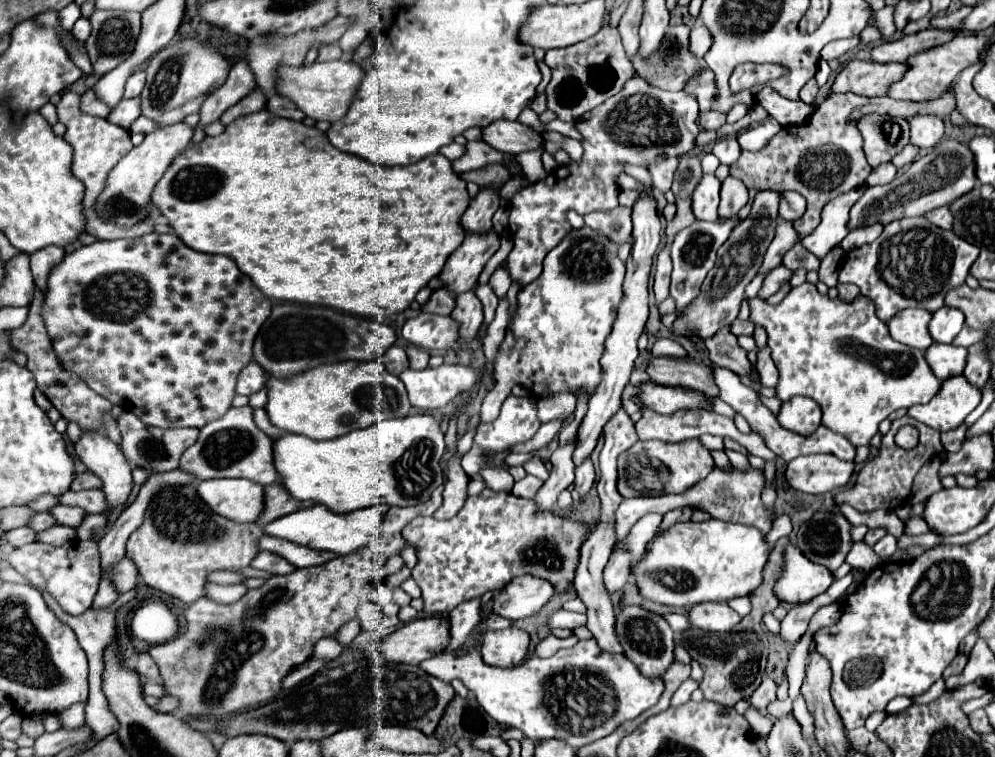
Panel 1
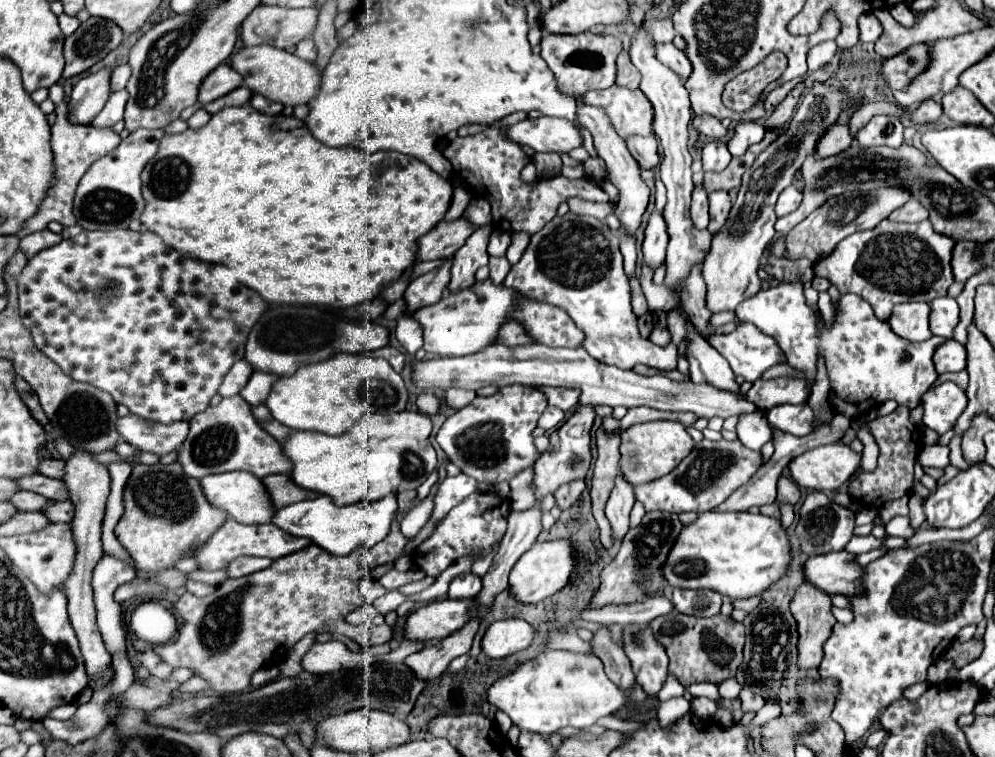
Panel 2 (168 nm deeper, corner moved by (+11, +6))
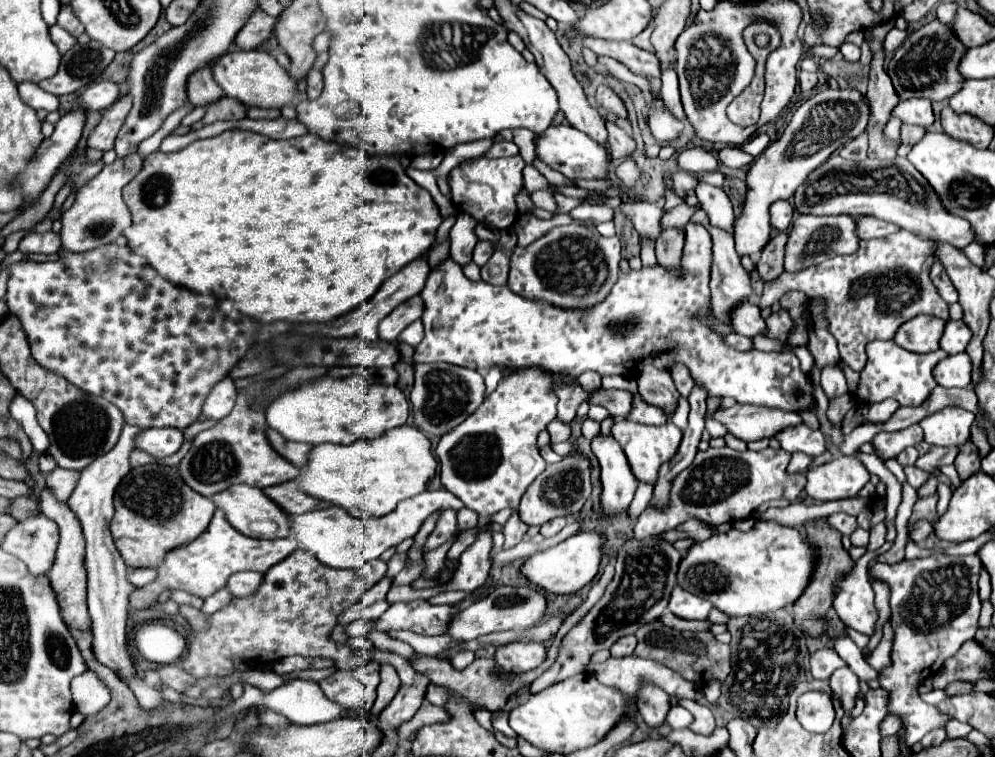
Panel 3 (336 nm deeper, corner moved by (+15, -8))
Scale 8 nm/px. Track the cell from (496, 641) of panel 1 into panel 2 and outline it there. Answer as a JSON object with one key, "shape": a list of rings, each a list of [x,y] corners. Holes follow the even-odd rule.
{"shape":[[[499,620],[487,628],[481,640],[481,650],[489,658],[505,658],[509,654],[525,650],[531,644],[531,640],[533,628],[525,620]]]}

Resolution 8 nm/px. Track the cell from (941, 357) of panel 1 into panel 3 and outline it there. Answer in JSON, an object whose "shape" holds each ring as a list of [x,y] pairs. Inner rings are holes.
{"shape":[[[965,352],[949,356],[937,364],[933,376],[943,388],[967,388],[971,386],[971,358]]]}

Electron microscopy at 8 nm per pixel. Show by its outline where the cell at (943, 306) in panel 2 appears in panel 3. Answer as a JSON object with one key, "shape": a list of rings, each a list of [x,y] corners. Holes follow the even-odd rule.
{"shape":[[[949,320],[939,344],[941,344],[941,348],[943,348],[947,354],[959,354],[959,352],[965,352],[971,336],[973,336],[973,334],[971,334],[969,326],[965,326],[965,322]]]}

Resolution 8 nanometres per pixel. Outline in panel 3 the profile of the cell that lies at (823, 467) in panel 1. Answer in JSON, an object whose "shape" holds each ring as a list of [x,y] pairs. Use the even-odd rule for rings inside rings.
{"shape":[[[835,456],[829,464],[817,466],[807,474],[807,494],[815,500],[855,498],[869,482],[867,468],[855,456]]]}

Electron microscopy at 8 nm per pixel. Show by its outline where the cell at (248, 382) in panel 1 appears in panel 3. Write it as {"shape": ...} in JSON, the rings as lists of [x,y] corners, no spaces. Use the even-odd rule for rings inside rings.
{"shape":[[[223,378],[209,392],[209,396],[207,396],[205,404],[203,404],[201,414],[207,416],[207,418],[221,420],[221,418],[225,418],[233,410],[235,400],[237,400],[237,390],[233,386],[233,380],[231,378]]]}

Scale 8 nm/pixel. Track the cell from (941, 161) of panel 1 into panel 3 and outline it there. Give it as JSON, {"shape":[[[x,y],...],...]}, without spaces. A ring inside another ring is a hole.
{"shape":[[[801,214],[793,222],[793,230],[789,234],[789,242],[785,246],[785,270],[799,272],[805,266],[821,264],[823,260],[853,254],[859,248],[859,238],[855,234],[855,218],[853,216],[809,216]]]}

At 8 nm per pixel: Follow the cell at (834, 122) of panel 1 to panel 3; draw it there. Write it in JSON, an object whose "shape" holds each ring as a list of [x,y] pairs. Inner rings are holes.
{"shape":[[[679,204],[667,212],[663,212],[661,216],[661,226],[663,228],[683,228],[689,222],[689,216],[693,214],[693,210],[697,210],[699,206],[687,206],[687,204]]]}

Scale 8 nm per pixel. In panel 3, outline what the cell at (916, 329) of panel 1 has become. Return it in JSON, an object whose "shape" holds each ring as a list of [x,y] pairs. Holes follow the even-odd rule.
{"shape":[[[919,314],[901,326],[893,340],[909,352],[933,352],[939,348],[945,324],[943,318]]]}

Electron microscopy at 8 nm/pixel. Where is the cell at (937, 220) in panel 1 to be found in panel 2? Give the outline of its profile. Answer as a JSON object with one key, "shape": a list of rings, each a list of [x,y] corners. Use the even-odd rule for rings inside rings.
{"shape":[[[909,200],[905,206],[897,208],[889,220],[895,220],[895,222],[923,222],[929,218],[929,212],[925,212],[925,206],[923,204],[917,204],[917,200]]]}

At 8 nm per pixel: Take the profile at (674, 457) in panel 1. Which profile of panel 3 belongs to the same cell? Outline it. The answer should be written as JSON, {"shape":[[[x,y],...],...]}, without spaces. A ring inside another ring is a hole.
{"shape":[[[619,420],[613,424],[611,434],[621,444],[625,456],[629,458],[635,478],[641,482],[649,482],[649,484],[655,484],[659,466],[667,462],[669,458],[673,458],[673,454],[677,454],[677,448],[681,442],[681,430],[673,422],[667,422],[663,426],[645,426],[645,424],[637,424],[629,420]]]}

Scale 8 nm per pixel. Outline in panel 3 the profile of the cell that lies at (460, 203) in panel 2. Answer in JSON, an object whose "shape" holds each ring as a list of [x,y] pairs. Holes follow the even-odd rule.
{"shape":[[[443,242],[439,246],[435,246],[431,252],[429,252],[429,266],[435,268],[443,258],[447,258],[449,254],[449,242]]]}

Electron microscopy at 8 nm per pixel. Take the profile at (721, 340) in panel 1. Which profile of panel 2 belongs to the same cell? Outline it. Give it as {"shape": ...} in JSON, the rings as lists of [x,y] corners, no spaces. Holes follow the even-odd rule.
{"shape":[[[695,266],[685,282],[685,290],[683,290],[683,308],[687,310],[687,314],[693,320],[693,326],[697,328],[697,332],[707,340],[713,332],[711,326],[711,312],[705,308],[705,282],[701,280],[701,268]]]}

